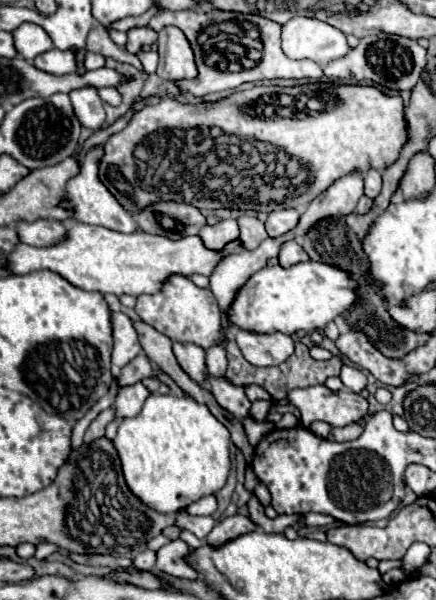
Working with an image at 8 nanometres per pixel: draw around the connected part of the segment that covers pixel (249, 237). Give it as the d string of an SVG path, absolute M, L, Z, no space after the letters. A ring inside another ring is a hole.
M240 216L238 226L240 226L240 238L244 242L244 248L248 250L256 248L264 238L268 238L264 224L256 216Z

